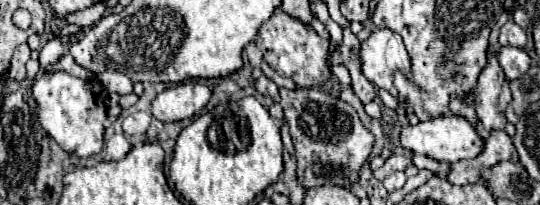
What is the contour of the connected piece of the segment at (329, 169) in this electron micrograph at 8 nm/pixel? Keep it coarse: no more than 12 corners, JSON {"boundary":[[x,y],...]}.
{"boundary":[[280,88],[310,188],[358,182],[374,136],[350,104]]}

